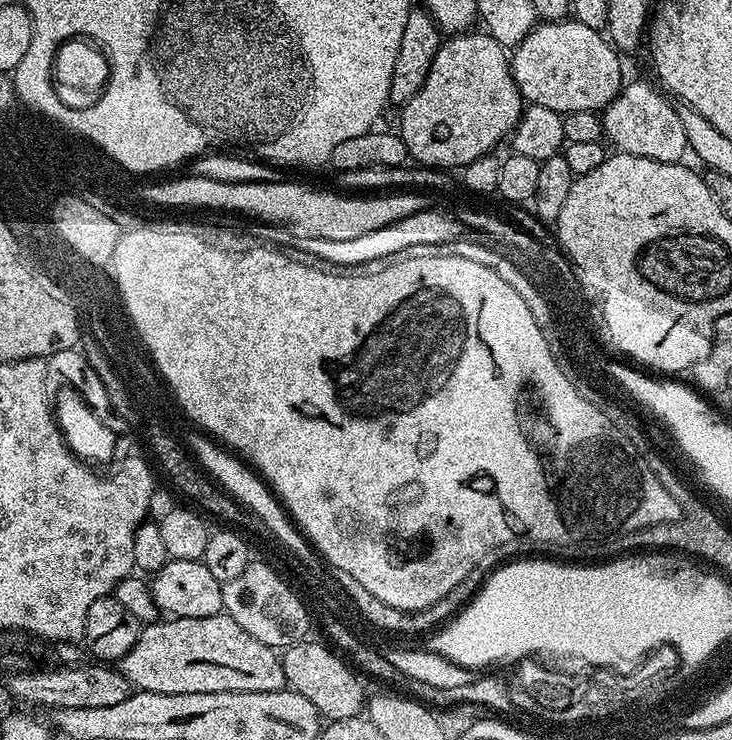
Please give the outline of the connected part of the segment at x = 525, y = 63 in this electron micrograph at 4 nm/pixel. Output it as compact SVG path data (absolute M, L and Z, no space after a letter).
M575 18L550 20L537 23L517 48L511 49L510 63L512 77L520 95L528 104L550 106L550 110L567 114L569 112L599 113L620 93L626 77L620 73L621 53L597 29L578 22Z

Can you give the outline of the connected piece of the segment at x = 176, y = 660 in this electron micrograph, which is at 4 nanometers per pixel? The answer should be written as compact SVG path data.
M225 612L210 618L175 617L147 623L140 631L138 642L118 662L118 669L133 687L152 693L258 693L285 687L283 661L277 651L251 637Z

